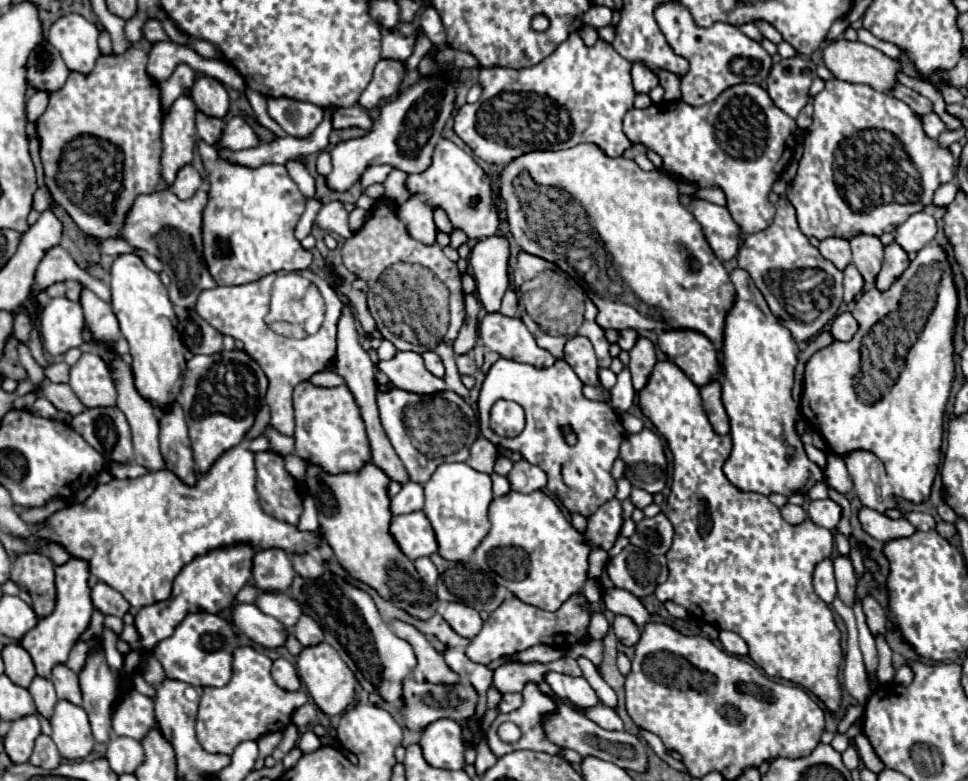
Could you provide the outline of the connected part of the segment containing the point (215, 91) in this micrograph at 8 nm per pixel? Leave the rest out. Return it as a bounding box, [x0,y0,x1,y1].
[191,77,229,117]

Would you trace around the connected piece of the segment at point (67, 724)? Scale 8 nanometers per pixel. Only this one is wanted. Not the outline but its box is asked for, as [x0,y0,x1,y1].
[51,701,95,760]

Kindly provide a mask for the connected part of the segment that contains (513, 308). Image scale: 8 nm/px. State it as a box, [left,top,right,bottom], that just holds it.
[499,289,517,317]

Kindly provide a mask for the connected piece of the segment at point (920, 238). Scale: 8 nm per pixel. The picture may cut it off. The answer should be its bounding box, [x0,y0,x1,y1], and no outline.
[895,211,937,253]

